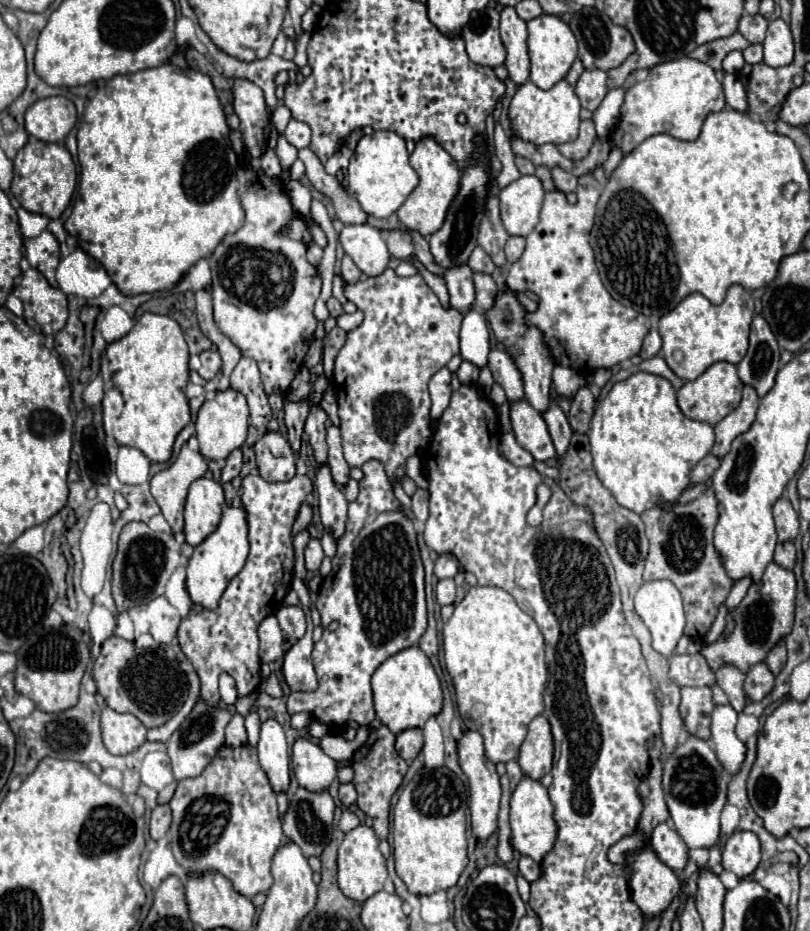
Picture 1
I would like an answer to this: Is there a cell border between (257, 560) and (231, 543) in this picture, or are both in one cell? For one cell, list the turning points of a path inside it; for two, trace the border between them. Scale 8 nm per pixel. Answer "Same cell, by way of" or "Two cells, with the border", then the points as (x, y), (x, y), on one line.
Two cells, with the border (193, 604), (202, 605), (206, 609), (215, 609), (228, 583), (242, 571), (246, 564), (250, 550), (248, 518), (246, 508), (241, 504)

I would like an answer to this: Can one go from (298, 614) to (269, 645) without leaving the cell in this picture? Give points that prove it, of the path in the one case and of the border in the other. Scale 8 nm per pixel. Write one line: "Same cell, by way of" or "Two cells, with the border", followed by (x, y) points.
Two cells, with the border (275, 614), (277, 620), (279, 621), (280, 627), (282, 628), (283, 634), (285, 634), (286, 636), (286, 639)

